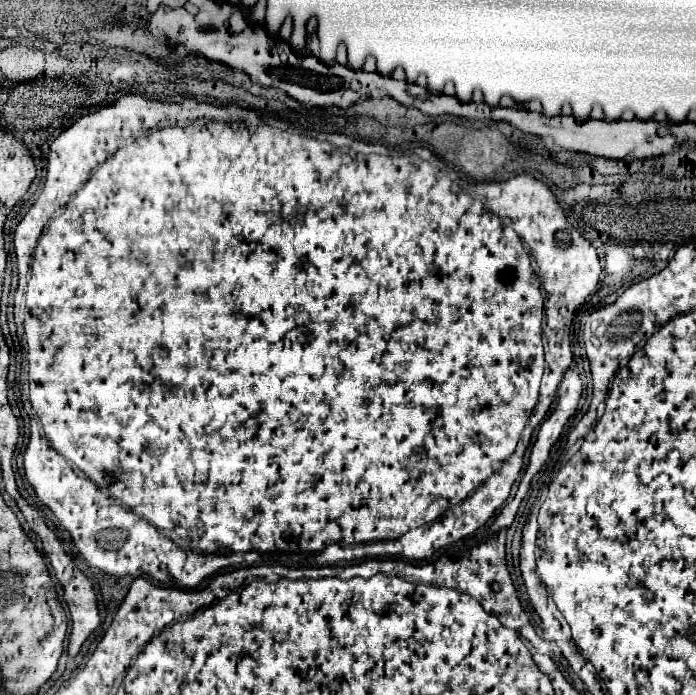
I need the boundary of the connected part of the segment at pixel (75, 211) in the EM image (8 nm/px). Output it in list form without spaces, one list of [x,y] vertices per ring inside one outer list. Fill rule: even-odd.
[[[126,94],[116,104],[104,106],[104,108],[100,108],[94,114],[82,116],[80,120],[76,120],[68,130],[64,130],[52,142],[50,154],[48,154],[48,174],[46,174],[44,190],[42,190],[40,198],[34,202],[34,206],[28,210],[28,214],[24,216],[24,220],[18,224],[13,240],[19,270],[18,290],[15,291],[14,306],[20,307],[20,305],[23,305],[26,296],[26,312],[13,312],[17,335],[22,340],[22,364],[29,364],[27,380],[25,379],[25,382],[20,382],[23,407],[30,417],[30,444],[28,444],[28,448],[24,452],[26,478],[32,484],[32,488],[36,490],[38,498],[54,512],[54,516],[62,522],[62,526],[72,534],[74,544],[78,546],[80,554],[94,568],[100,568],[102,572],[112,574],[112,576],[126,576],[126,574],[130,574],[130,576],[148,576],[148,578],[154,578],[160,584],[174,584],[174,586],[182,586],[182,588],[196,588],[204,578],[216,574],[224,566],[226,568],[228,566],[232,566],[232,568],[236,568],[236,566],[252,566],[252,554],[244,554],[244,556],[236,554],[236,556],[232,556],[228,560],[222,560],[220,556],[206,554],[206,552],[252,552],[254,550],[254,552],[262,554],[262,552],[278,552],[278,550],[282,550],[282,552],[294,552],[294,550],[320,552],[320,550],[324,550],[322,554],[326,554],[328,550],[332,550],[332,552],[326,554],[326,560],[330,560],[330,562],[352,562],[352,560],[362,560],[362,558],[400,558],[400,560],[408,560],[408,562],[424,560],[424,558],[432,556],[436,550],[452,544],[452,542],[456,542],[468,536],[468,534],[472,534],[480,526],[484,526],[486,520],[494,514],[494,510],[500,508],[504,504],[504,500],[510,496],[512,484],[514,484],[514,480],[518,478],[518,474],[520,474],[520,470],[523,468],[524,452],[526,452],[526,448],[530,445],[532,433],[536,426],[544,420],[544,416],[546,416],[546,412],[548,412],[548,408],[550,408],[550,404],[552,404],[552,400],[556,396],[558,384],[562,382],[564,372],[568,370],[568,366],[572,365],[572,347],[570,342],[572,314],[574,314],[576,308],[586,303],[591,294],[597,291],[600,284],[602,268],[600,260],[598,260],[598,254],[596,254],[596,248],[586,238],[582,238],[576,232],[576,228],[566,220],[564,208],[558,204],[558,200],[552,194],[552,190],[544,182],[536,180],[530,174],[520,174],[520,176],[514,176],[514,178],[510,178],[506,182],[469,182],[466,179],[461,179],[442,159],[437,158],[437,163],[431,163],[434,154],[427,148],[417,147],[402,153],[402,151],[390,150],[380,144],[362,144],[362,142],[358,144],[358,142],[354,142],[356,150],[370,152],[370,154],[362,154],[362,152],[354,152],[352,150],[352,137],[342,136],[346,137],[346,142],[340,141],[340,146],[336,147],[327,141],[319,141],[309,136],[298,136],[298,134],[284,132],[284,130],[278,130],[278,128],[272,128],[272,126],[250,128],[245,119],[236,118],[233,120],[232,110],[234,108],[218,108],[218,106],[210,103],[196,102],[194,100],[184,100],[182,104],[164,104],[164,102],[157,100],[144,100],[138,94]],[[198,364],[206,364],[206,366],[200,372],[196,372],[190,380],[186,380],[186,372],[190,368],[198,366]],[[118,530],[124,530],[124,534],[126,534],[122,540],[116,538]]]

